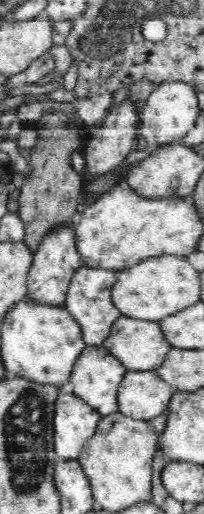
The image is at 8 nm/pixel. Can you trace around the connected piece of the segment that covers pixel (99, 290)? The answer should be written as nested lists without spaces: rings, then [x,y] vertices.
[[[80,266],[70,280],[65,307],[81,326],[85,346],[103,347],[111,334],[114,322],[123,315],[111,300],[111,290],[117,281],[117,276],[118,271]]]

